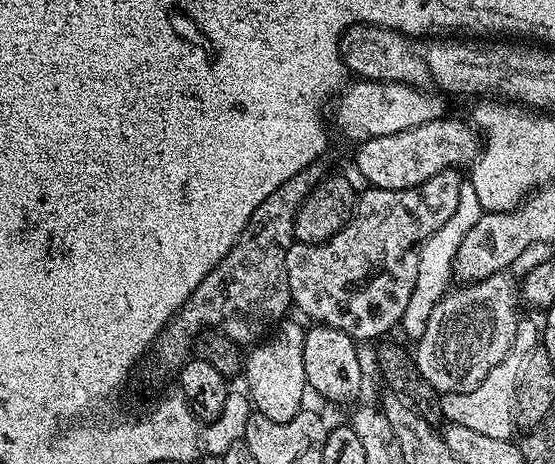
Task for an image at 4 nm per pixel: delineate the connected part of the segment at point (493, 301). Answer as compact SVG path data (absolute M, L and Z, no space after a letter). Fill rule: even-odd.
M501 272L479 282L455 285L447 289L432 308L423 334L416 339L415 346L418 347L413 347L412 353L420 376L424 376L424 380L428 380L439 395L467 394L480 384L480 380L484 380L484 376L488 376L488 372L492 372L492 368L496 368L496 364L500 364L500 360L504 360L504 356L508 356L520 321L517 310L517 306L520 306L520 290L510 276Z

